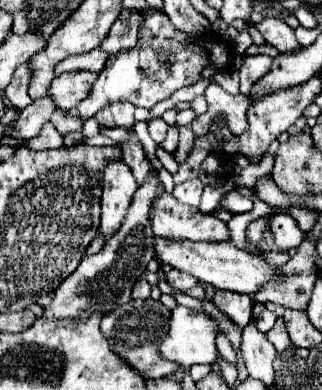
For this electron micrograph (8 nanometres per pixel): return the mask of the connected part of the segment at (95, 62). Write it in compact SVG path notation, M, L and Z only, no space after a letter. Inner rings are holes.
M93 49L89 53L77 55L77 57L67 57L65 61L61 61L55 67L55 76L57 77L62 73L73 71L73 69L87 69L87 71L99 73L107 59L109 59L109 53L105 53L103 49Z

